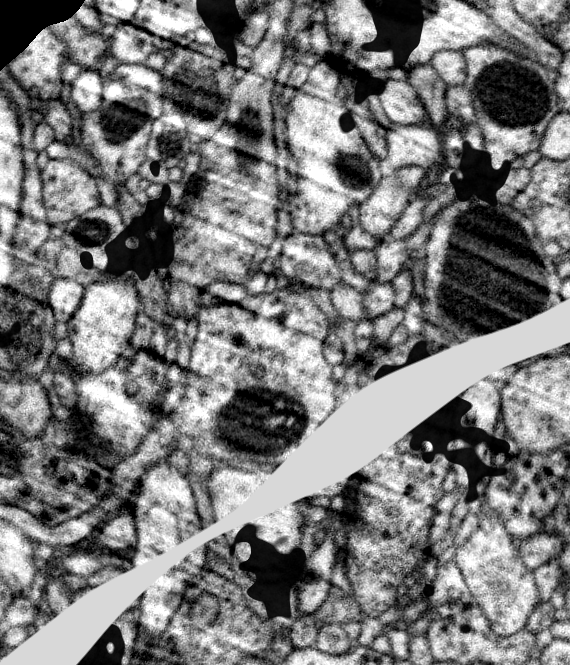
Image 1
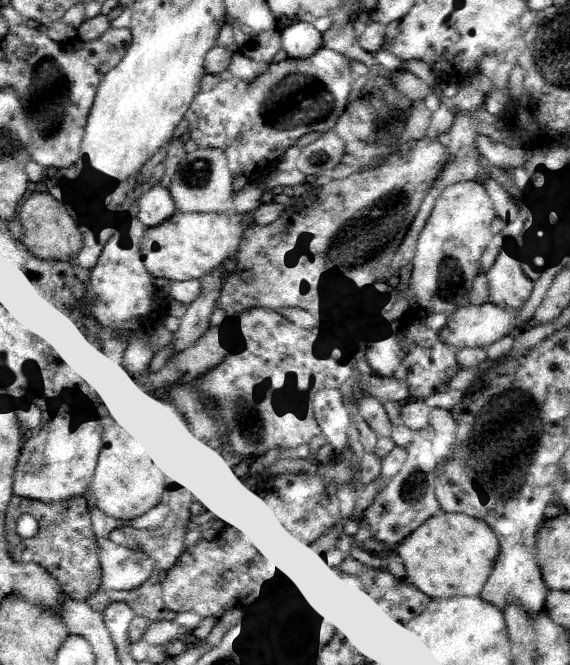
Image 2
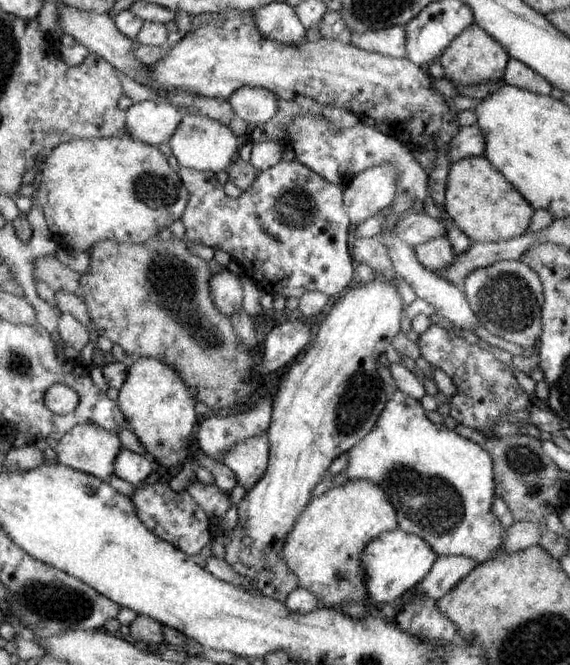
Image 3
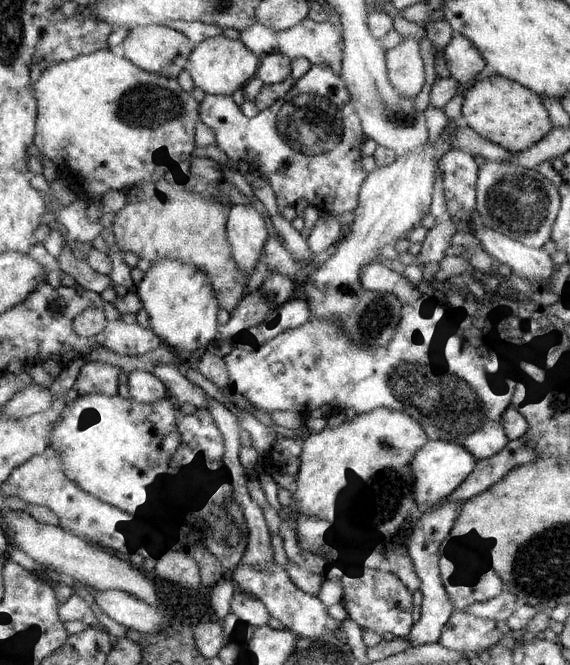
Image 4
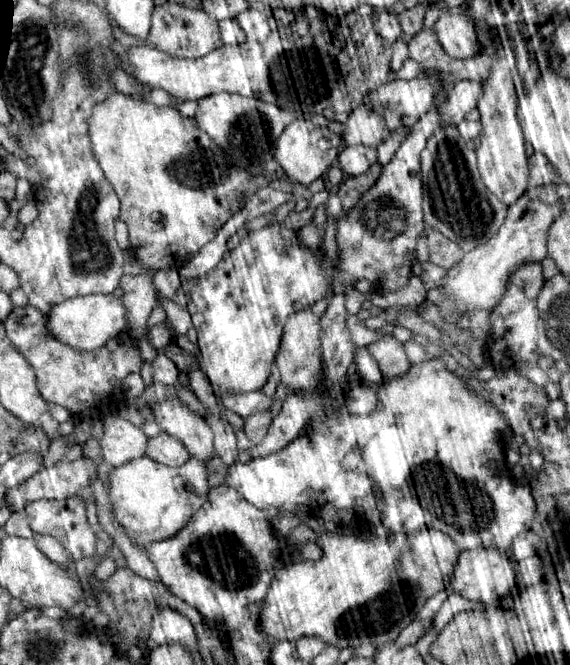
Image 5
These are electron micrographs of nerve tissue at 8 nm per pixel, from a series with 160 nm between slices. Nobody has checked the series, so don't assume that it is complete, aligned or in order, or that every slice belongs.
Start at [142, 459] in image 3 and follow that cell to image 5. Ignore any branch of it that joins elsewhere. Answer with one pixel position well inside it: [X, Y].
[167, 450]

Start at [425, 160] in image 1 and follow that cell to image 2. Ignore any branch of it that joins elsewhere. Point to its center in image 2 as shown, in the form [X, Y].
[508, 289]

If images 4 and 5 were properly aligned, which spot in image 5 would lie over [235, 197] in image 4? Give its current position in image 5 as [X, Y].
[297, 280]

